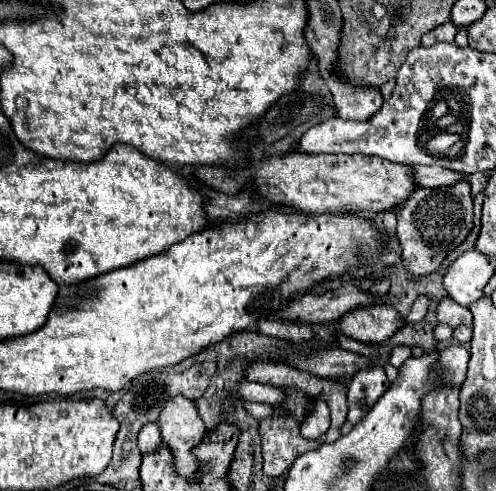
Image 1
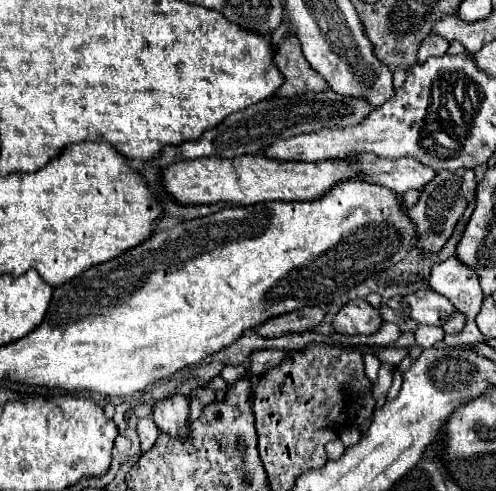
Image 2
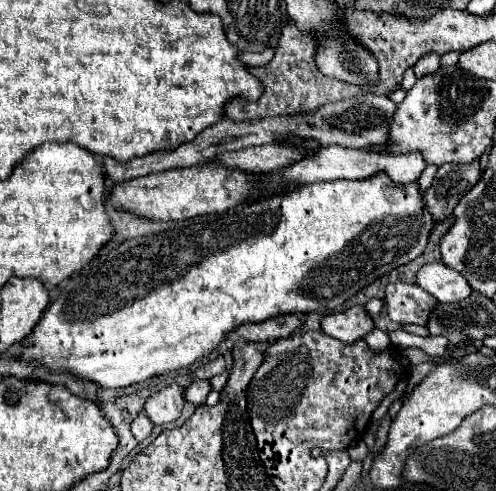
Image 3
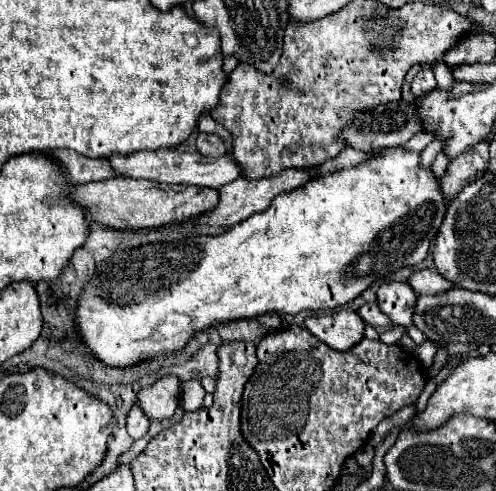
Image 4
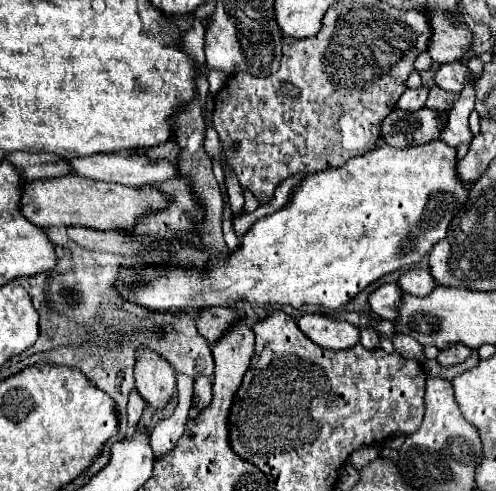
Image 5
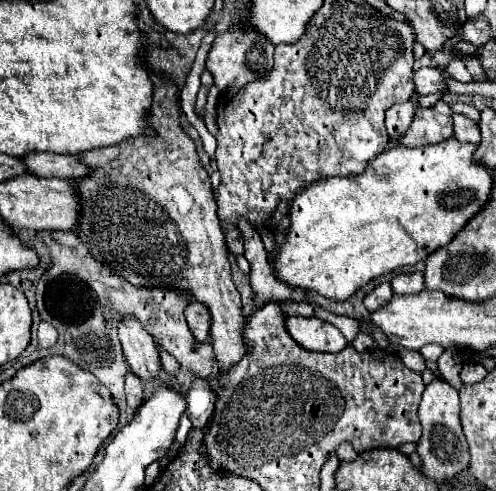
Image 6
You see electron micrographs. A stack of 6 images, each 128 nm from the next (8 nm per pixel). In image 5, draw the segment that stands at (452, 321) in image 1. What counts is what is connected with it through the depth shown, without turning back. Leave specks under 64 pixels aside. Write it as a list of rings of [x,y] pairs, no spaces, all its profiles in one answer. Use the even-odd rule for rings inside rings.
[[[382,284],[368,296],[372,312],[376,312],[384,320],[396,320],[396,308],[400,304],[400,288],[396,284]]]

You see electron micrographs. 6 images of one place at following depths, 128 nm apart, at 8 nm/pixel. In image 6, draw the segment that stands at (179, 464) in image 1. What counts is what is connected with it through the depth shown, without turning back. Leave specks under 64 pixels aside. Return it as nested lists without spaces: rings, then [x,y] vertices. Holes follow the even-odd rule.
[[[132,314],[118,322],[118,338],[124,348],[124,356],[130,370],[142,380],[152,380],[160,370],[158,348],[154,348],[154,338],[146,332],[140,320]]]

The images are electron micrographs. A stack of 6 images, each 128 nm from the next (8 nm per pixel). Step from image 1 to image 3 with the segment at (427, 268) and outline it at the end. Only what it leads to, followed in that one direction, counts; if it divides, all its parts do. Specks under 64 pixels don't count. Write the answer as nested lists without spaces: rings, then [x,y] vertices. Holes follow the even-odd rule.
[[[478,160],[470,164],[442,164],[434,176],[432,186],[424,192],[424,200],[434,220],[452,216],[460,196],[464,196],[464,192],[468,192],[468,188],[480,180],[480,174]]]

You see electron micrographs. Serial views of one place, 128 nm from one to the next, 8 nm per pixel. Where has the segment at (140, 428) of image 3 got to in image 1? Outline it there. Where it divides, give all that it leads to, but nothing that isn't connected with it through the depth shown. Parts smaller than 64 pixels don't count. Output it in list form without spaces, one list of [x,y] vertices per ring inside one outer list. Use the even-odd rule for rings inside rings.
[[[156,422],[144,424],[144,428],[138,434],[138,448],[140,448],[140,452],[152,452],[154,448],[158,448],[160,442],[162,442],[162,436],[160,436],[158,424]]]

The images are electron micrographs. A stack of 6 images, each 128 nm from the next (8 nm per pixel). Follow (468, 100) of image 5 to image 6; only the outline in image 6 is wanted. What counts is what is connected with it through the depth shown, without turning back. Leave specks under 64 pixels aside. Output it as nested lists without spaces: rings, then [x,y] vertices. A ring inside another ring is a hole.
[[[454,114],[454,138],[458,138],[460,142],[480,142],[480,128],[474,120],[462,116],[462,114]]]

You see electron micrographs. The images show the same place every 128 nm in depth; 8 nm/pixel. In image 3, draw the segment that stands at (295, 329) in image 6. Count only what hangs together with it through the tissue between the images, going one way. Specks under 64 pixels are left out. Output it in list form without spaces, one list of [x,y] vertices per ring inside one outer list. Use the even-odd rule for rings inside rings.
[[[352,306],[344,312],[324,316],[320,328],[324,334],[340,340],[342,344],[352,344],[364,338],[374,328],[374,320],[364,310],[364,306]]]

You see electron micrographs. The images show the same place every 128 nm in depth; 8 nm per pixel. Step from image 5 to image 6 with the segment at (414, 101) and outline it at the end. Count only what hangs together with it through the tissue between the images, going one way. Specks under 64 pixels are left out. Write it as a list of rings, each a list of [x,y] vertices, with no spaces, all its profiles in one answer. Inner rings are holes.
[[[404,102],[404,104],[394,104],[388,112],[386,112],[386,130],[390,136],[390,142],[396,144],[404,132],[408,130],[408,124],[414,118],[414,104],[412,102]]]

